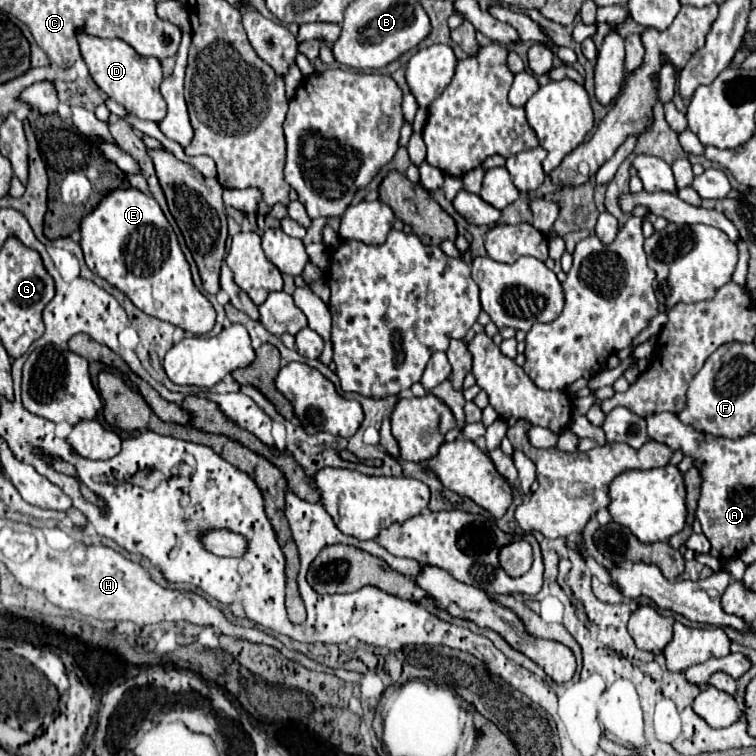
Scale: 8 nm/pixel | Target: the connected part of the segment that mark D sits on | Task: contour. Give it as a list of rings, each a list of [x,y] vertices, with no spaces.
[[[80,33],[78,43],[94,83],[110,99],[120,103],[130,115],[138,119],[160,123],[166,117],[166,101],[160,95],[160,83],[164,77],[162,77],[162,65],[158,59],[140,57],[122,39],[98,39],[98,37]]]

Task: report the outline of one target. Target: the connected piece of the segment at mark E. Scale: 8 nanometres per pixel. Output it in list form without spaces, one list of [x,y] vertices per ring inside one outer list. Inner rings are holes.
[[[116,189],[82,219],[80,231],[80,245],[90,271],[120,289],[138,309],[194,335],[212,331],[216,311],[194,287],[178,237],[152,195],[138,189]]]

